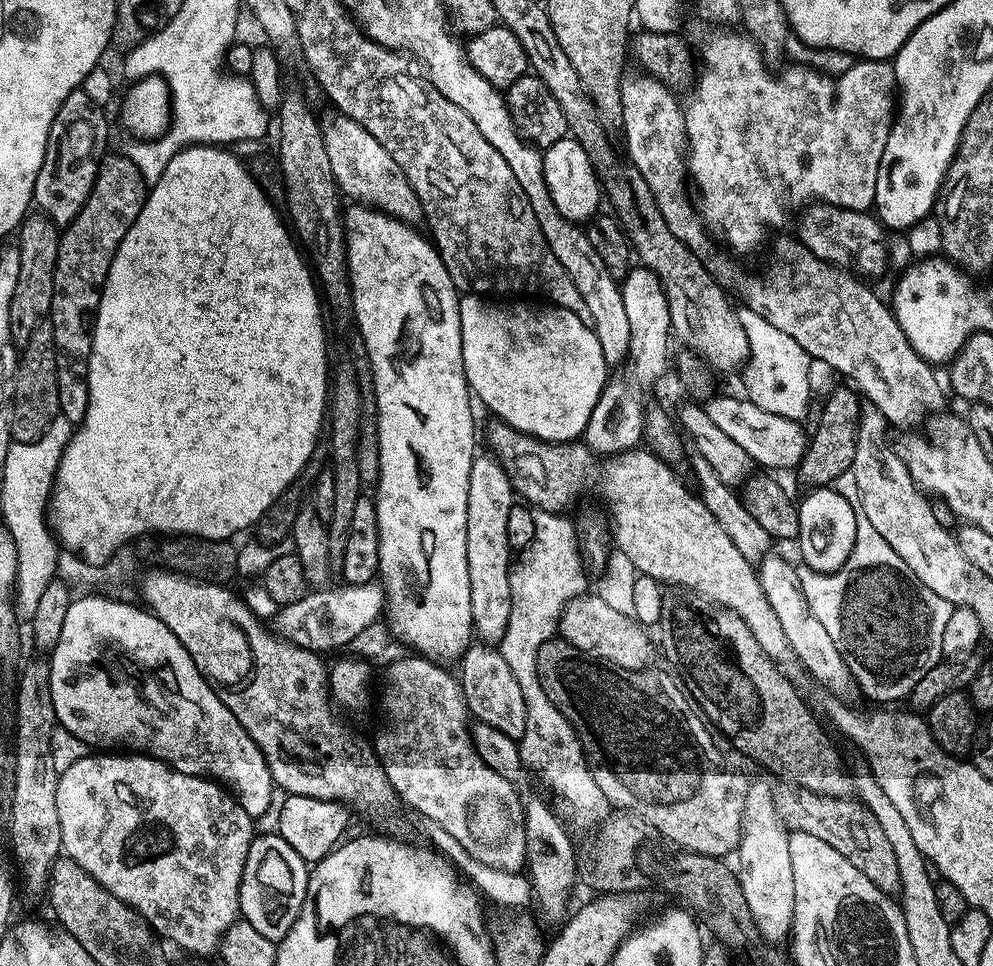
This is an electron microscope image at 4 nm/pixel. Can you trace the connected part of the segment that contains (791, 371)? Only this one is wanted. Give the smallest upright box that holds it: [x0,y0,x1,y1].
[737,306,811,421]

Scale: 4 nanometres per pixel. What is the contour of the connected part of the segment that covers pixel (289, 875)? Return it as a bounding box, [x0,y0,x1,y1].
[240,834,309,942]

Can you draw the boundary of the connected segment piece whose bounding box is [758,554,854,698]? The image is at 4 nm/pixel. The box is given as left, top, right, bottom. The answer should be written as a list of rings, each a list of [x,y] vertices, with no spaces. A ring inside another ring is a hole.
[[[768,554],[759,562],[758,575],[762,594],[766,594],[766,602],[770,602],[770,610],[778,614],[778,623],[782,625],[782,634],[786,634],[786,642],[790,646],[793,657],[797,661],[800,659],[813,678],[832,691],[833,697],[847,697],[847,692],[853,691],[854,688],[852,675],[842,654],[831,641],[830,634],[826,634],[822,622],[818,622],[818,618],[814,618],[810,610],[796,573],[797,565],[774,555]]]

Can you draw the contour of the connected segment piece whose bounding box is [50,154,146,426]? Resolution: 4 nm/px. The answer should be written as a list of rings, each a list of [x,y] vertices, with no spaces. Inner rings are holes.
[[[105,155],[100,162],[94,186],[74,222],[70,222],[60,233],[58,246],[58,262],[54,266],[54,294],[50,323],[56,347],[56,373],[58,374],[58,406],[60,416],[69,425],[75,426],[86,418],[86,406],[90,406],[90,390],[88,389],[88,363],[92,349],[92,325],[96,319],[96,311],[100,305],[100,295],[104,289],[106,278],[110,274],[110,262],[114,262],[114,254],[118,254],[118,246],[122,246],[122,238],[126,238],[126,230],[134,226],[134,218],[144,205],[146,185],[142,174],[127,155]]]

